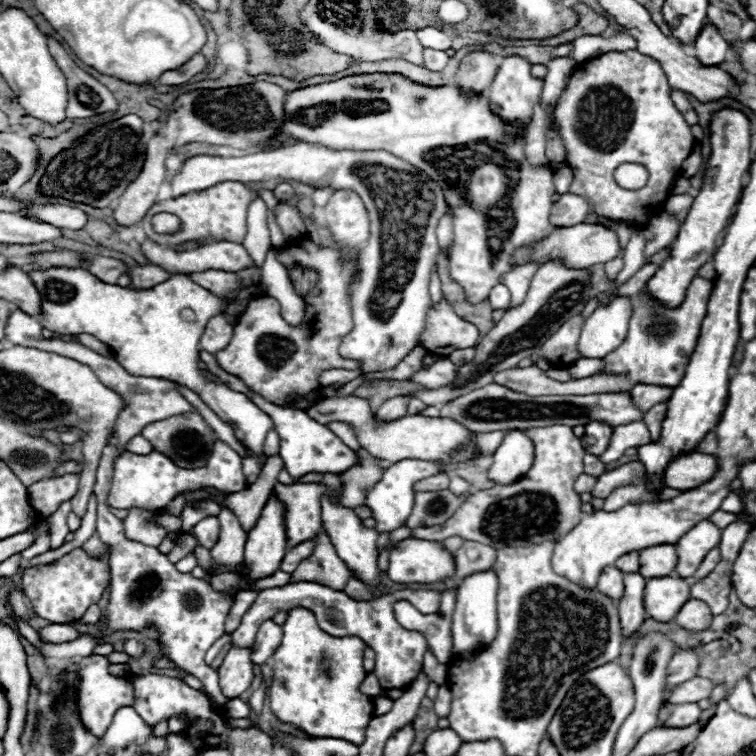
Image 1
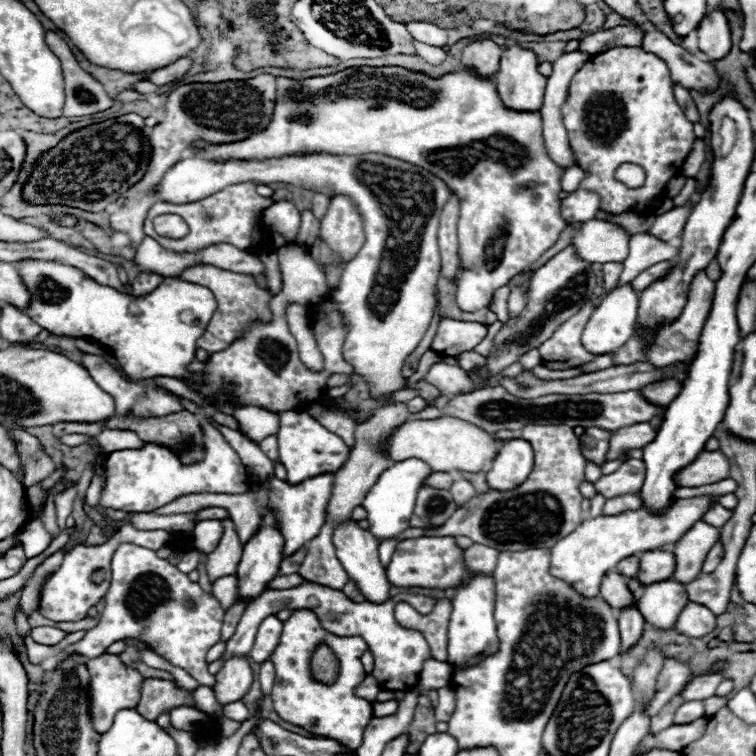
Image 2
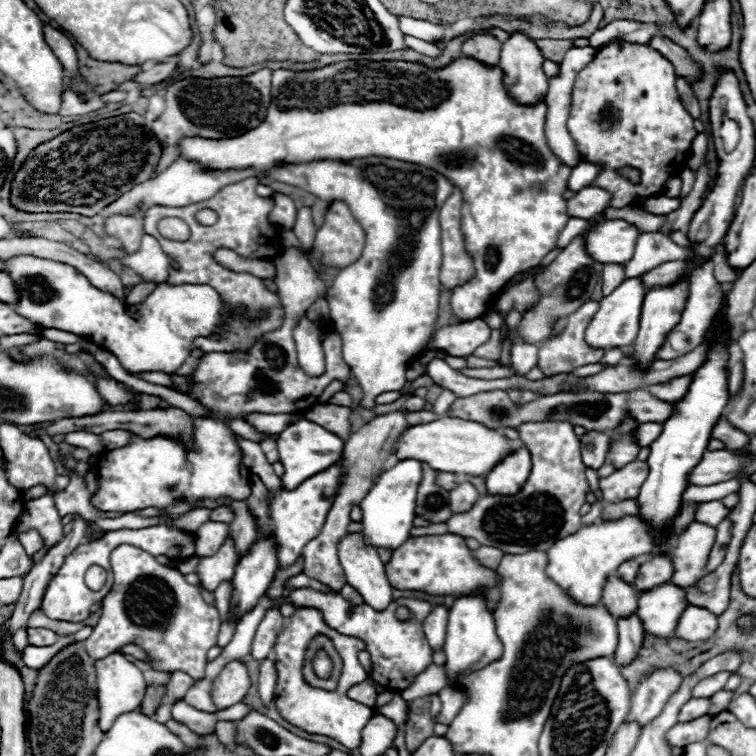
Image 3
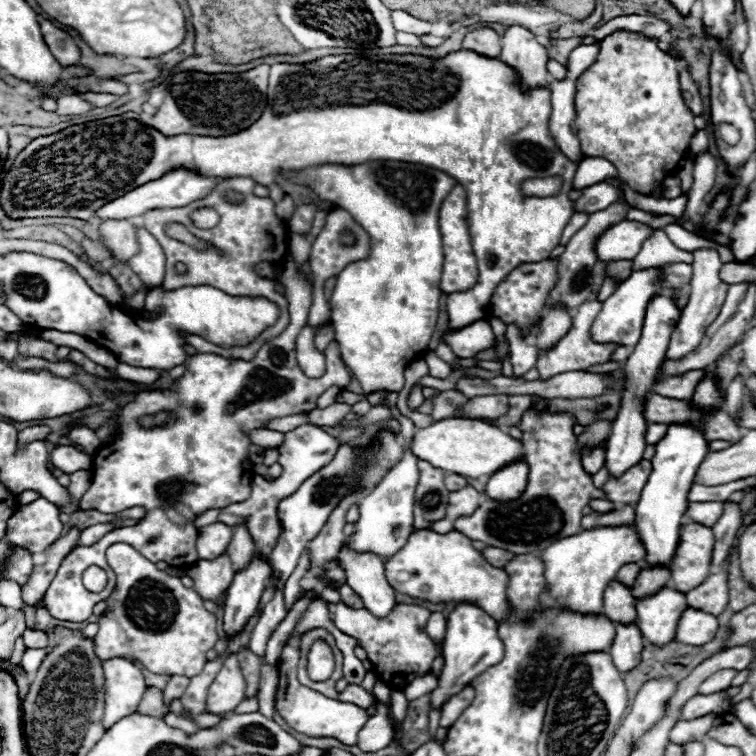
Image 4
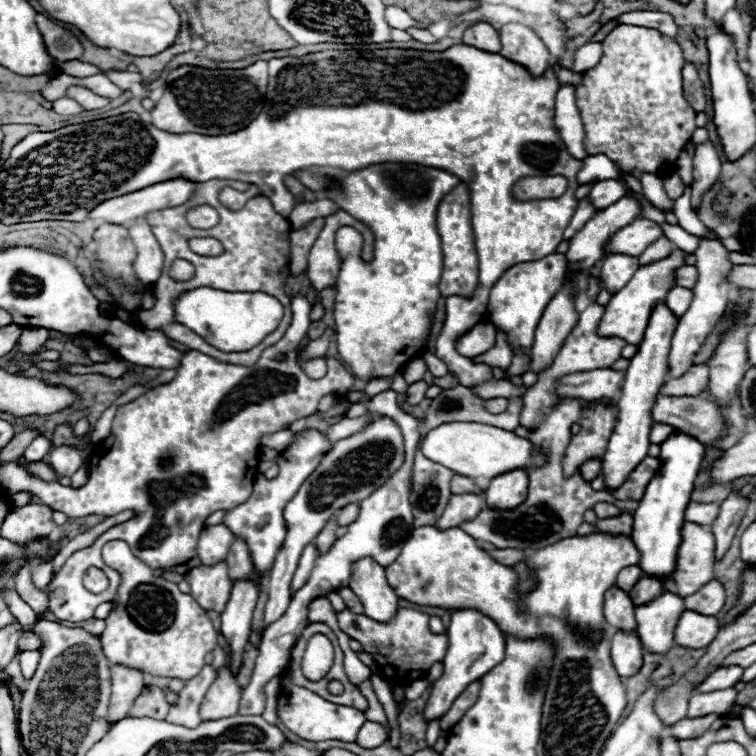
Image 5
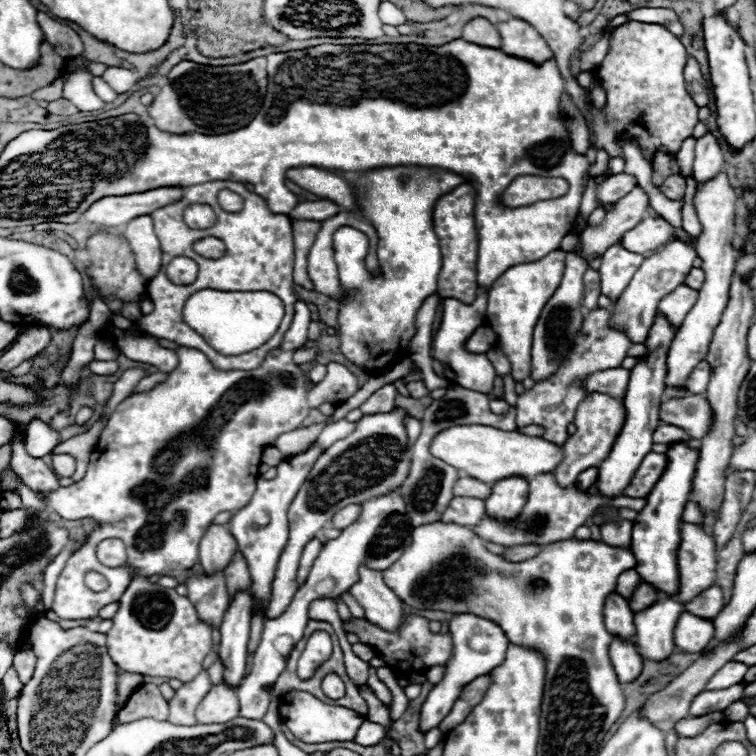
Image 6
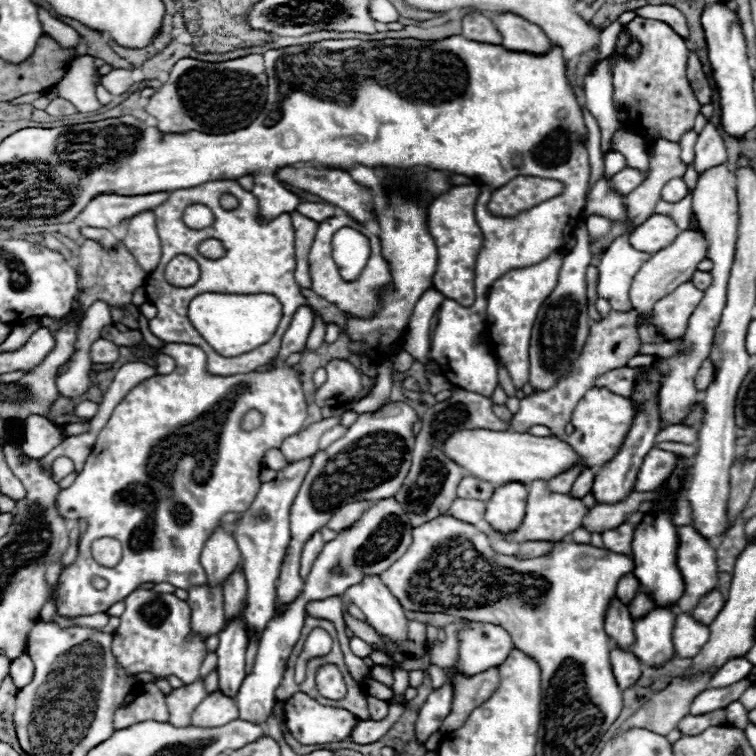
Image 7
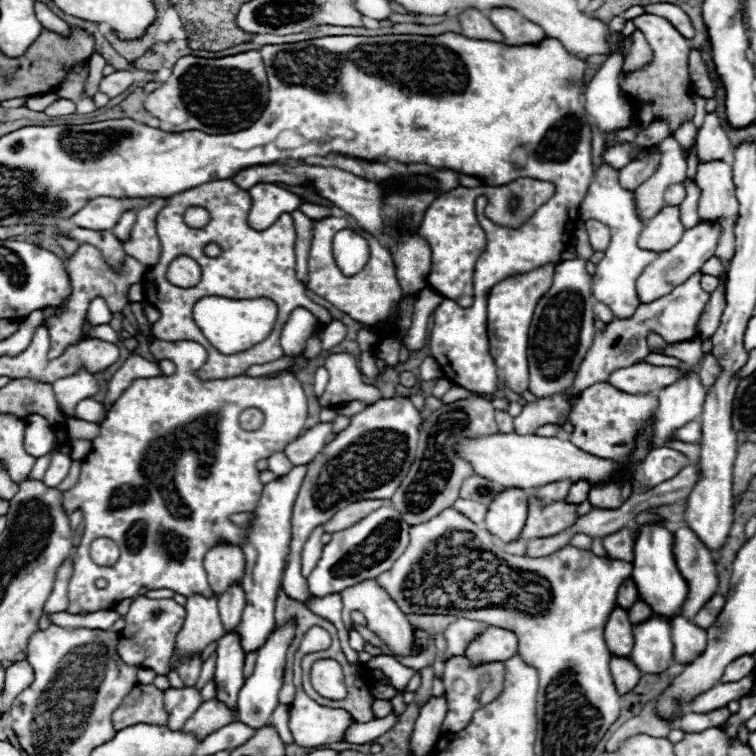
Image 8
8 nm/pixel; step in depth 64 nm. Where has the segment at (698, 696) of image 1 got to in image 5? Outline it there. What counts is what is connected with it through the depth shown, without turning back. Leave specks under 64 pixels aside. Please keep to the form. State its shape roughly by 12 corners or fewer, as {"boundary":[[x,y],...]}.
{"boundary":[[722,666],[700,692],[732,688],[744,674],[740,666]]}

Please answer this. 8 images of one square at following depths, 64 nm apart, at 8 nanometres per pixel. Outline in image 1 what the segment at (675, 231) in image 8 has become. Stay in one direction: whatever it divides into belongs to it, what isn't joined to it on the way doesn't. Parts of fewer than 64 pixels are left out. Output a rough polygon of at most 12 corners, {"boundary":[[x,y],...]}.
{"boundary":[[602,224],[560,228],[532,258],[562,256],[570,268],[614,260],[622,252]]}

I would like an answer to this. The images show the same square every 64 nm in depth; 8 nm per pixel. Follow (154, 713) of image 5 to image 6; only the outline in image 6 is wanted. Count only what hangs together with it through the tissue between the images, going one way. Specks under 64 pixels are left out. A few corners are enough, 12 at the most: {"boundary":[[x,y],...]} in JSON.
{"boundary":[[140,684],[116,714],[116,724],[168,720],[156,684]]}

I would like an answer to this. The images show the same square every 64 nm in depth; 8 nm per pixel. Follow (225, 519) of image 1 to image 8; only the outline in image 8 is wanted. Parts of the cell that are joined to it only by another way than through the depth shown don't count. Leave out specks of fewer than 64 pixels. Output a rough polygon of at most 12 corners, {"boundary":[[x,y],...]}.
{"boundary":[[190,596],[176,634],[176,666],[224,636],[218,596]]}

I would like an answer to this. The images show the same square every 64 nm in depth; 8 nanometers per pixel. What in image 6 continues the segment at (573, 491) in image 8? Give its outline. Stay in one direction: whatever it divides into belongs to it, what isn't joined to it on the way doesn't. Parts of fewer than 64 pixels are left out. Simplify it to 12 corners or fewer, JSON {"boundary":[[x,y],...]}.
{"boundary":[[596,468],[580,472],[576,486],[580,490],[588,488],[596,482]]}

